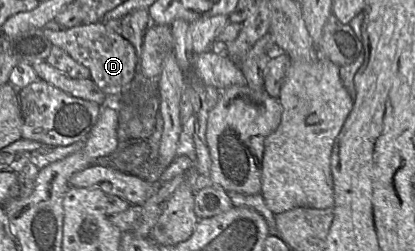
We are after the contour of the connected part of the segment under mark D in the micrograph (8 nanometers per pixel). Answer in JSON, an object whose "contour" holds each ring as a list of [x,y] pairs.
{"contour":[[[103,22],[92,24],[81,24],[68,29],[51,30],[46,27],[42,28],[46,38],[53,46],[59,47],[67,52],[75,61],[84,65],[90,70],[90,79],[98,86],[98,88],[109,97],[119,97],[124,94],[131,86],[137,72],[139,59],[133,45],[117,34],[111,28],[104,25]]]}

